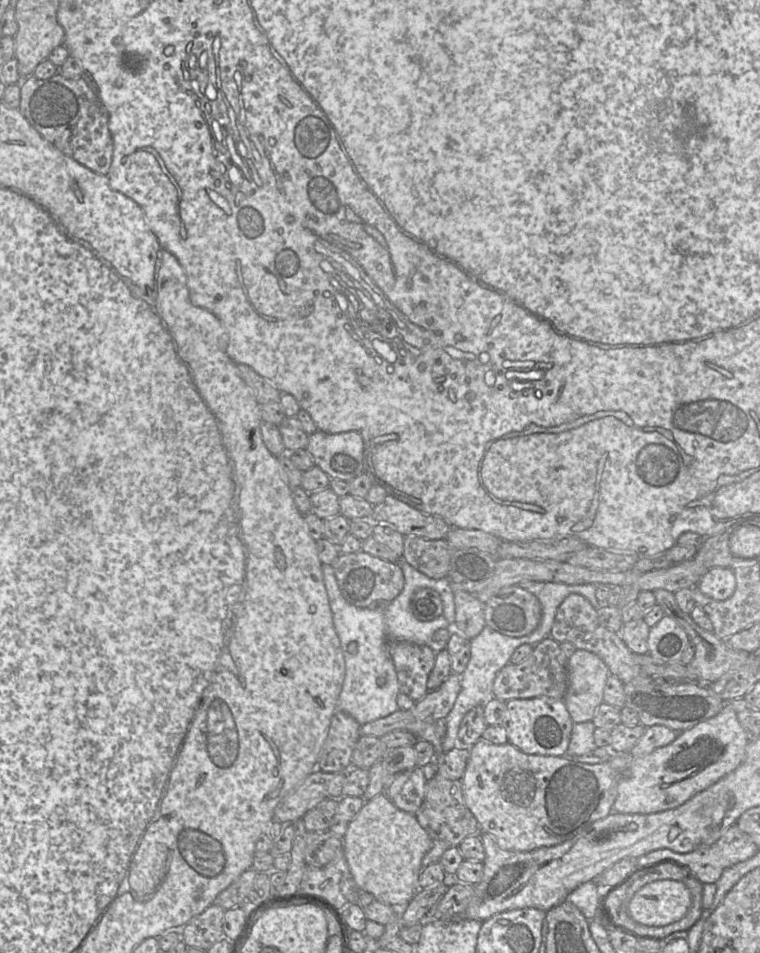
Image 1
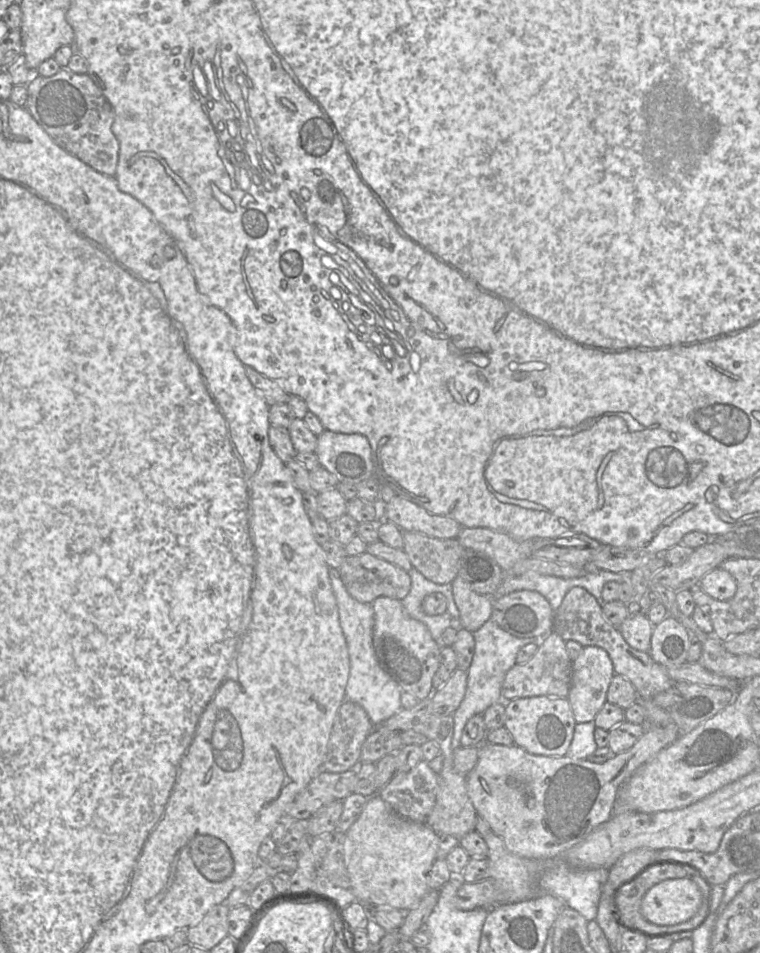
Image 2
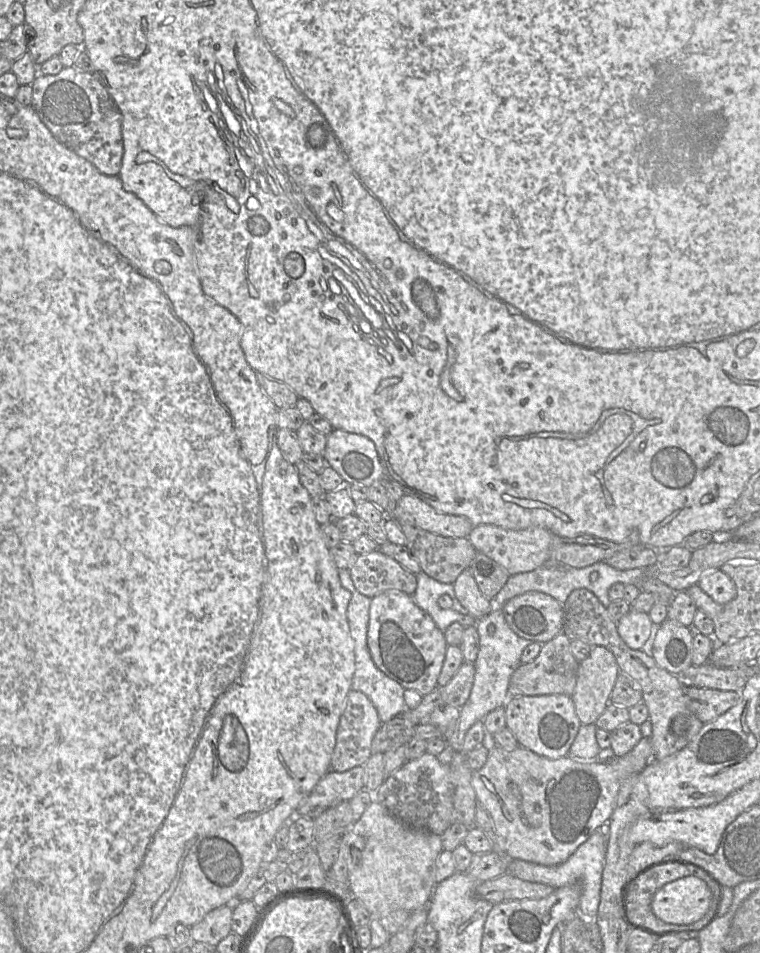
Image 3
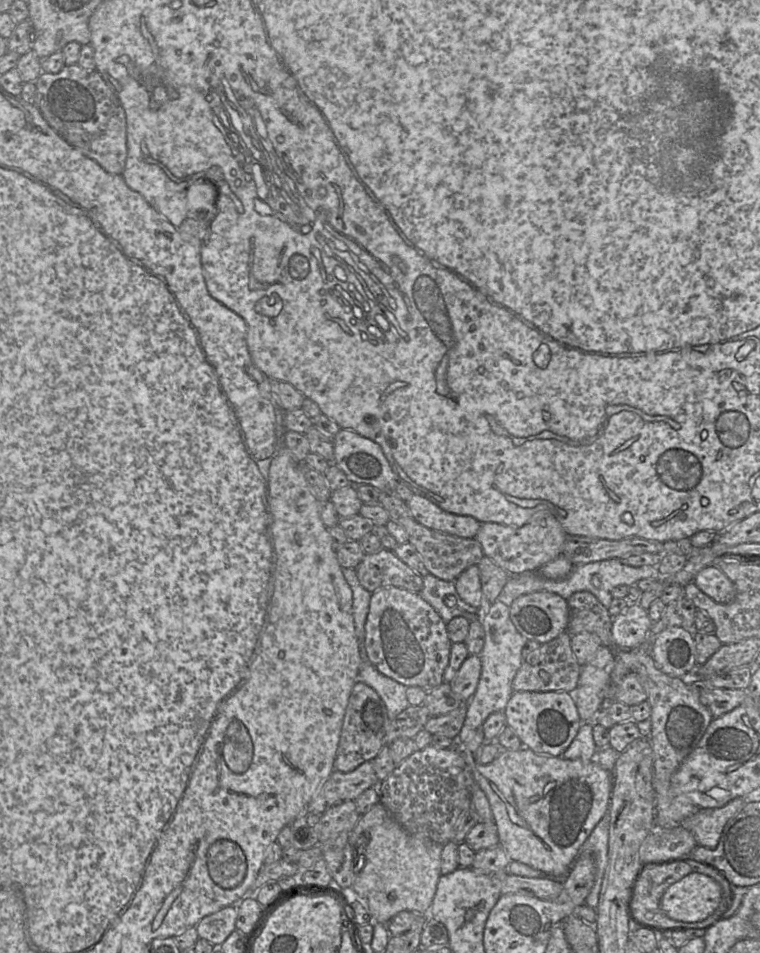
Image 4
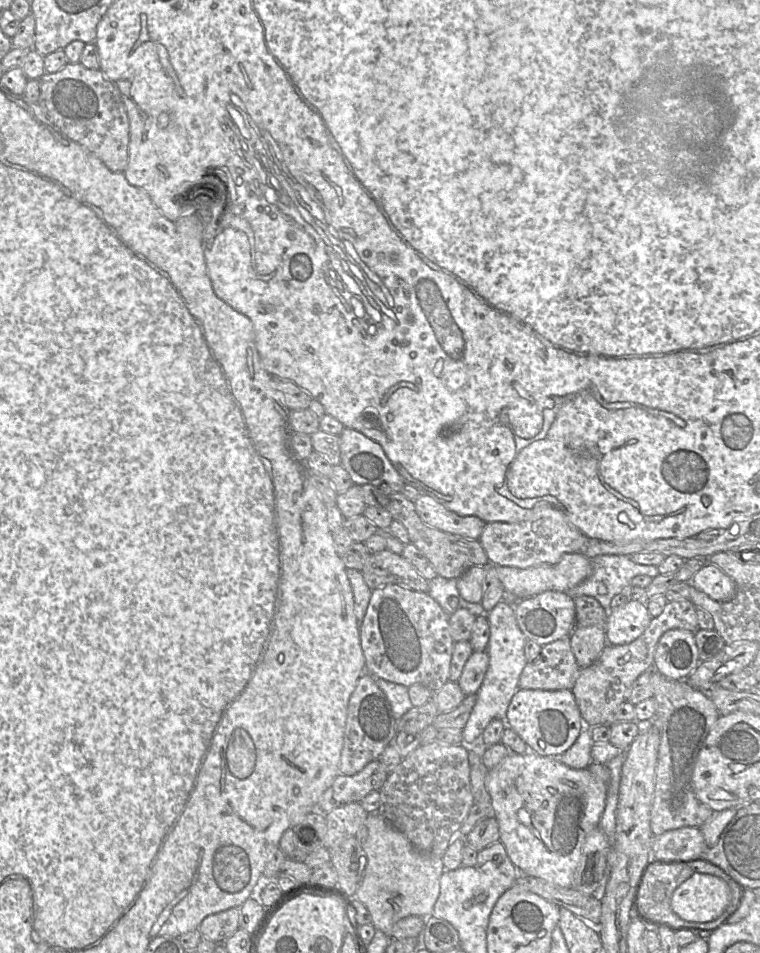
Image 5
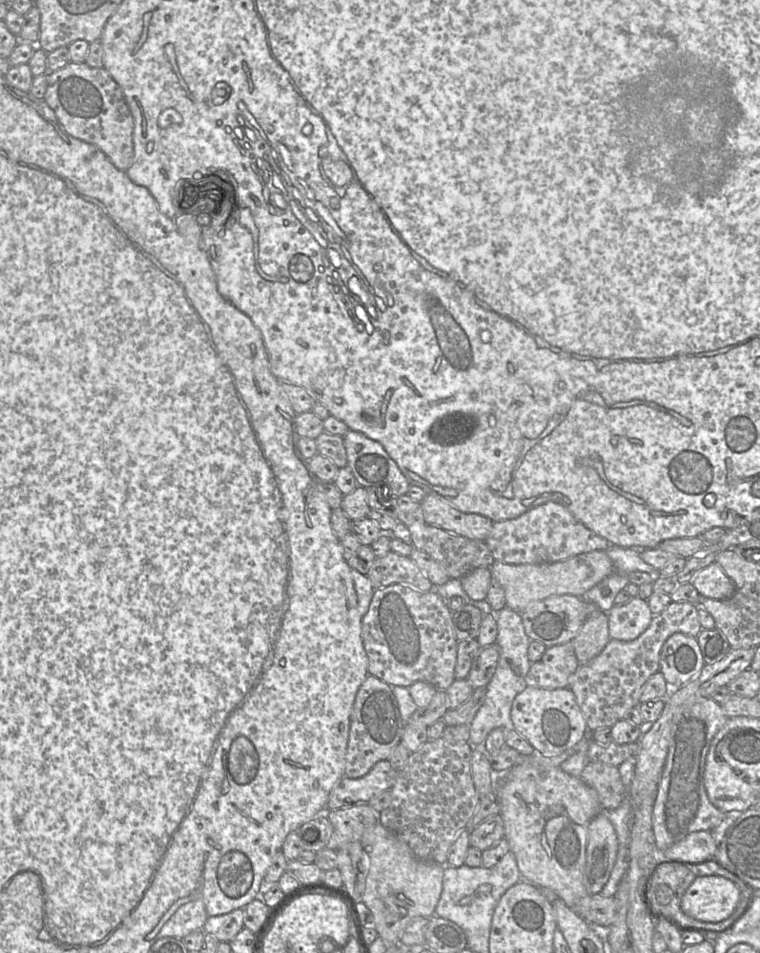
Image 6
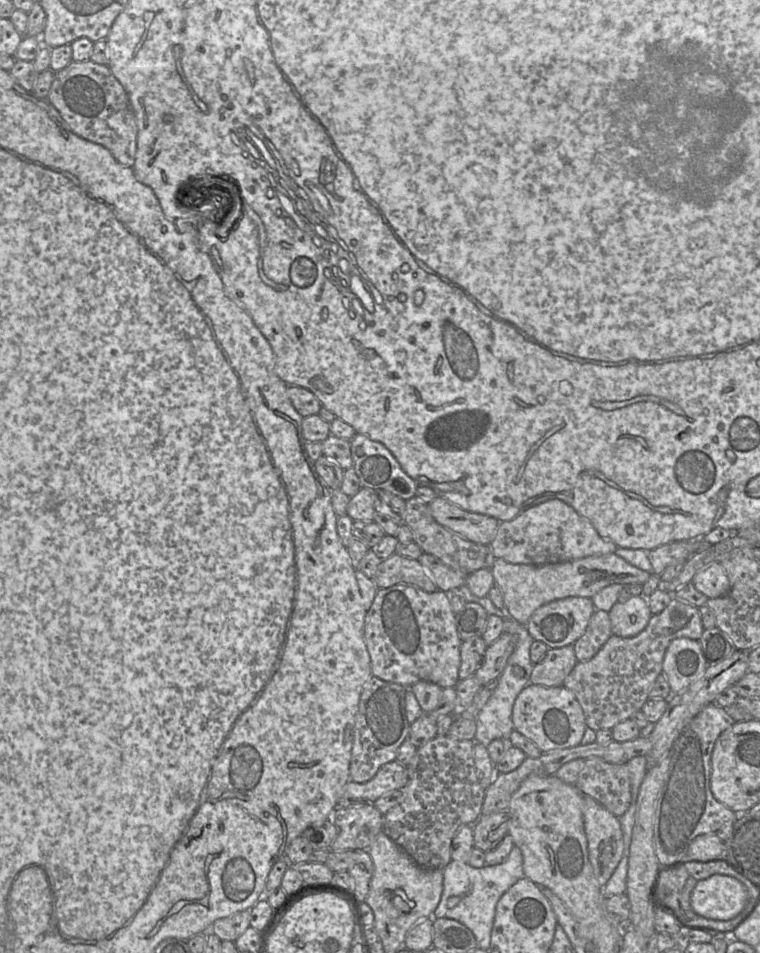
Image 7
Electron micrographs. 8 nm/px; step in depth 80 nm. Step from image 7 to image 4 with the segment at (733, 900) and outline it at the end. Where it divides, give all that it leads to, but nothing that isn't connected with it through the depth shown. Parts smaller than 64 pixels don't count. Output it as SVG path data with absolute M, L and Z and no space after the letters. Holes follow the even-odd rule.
M692 872L664 892L660 908L669 918L681 922L701 922L718 908L720 884L709 876Z

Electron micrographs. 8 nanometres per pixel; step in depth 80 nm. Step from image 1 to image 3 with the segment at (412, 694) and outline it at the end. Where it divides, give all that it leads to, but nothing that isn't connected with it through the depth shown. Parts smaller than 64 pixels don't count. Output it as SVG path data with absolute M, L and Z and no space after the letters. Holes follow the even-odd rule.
M388 590L371 598L367 645L376 667L404 689L413 689L425 696L438 687L437 679L448 644L444 633L436 626L432 617L415 604L411 595L399 590Z

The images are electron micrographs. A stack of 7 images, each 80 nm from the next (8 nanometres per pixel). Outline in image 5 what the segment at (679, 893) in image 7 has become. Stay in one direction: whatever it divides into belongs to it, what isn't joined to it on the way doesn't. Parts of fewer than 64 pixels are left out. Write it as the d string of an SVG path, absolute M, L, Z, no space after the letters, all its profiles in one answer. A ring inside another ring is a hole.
M651 860L646 866L638 885L637 893L632 900L632 910L641 915L642 911L661 916L675 918L675 913L671 909L671 897L674 890L684 881L690 878L693 871L686 862L662 862Z

